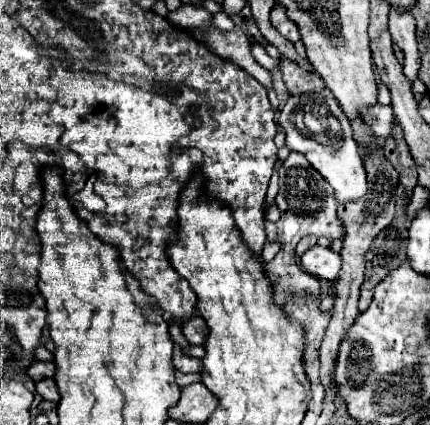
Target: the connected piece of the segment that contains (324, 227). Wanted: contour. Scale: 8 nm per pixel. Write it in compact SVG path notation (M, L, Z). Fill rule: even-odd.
M286 163L280 165L278 169L280 177L280 193L276 197L276 205L282 209L282 217L276 223L278 233L280 233L280 243L284 245L284 253L294 253L298 241L304 235L324 235L328 239L340 239L342 237L342 227L340 219L336 215L336 199L332 187L308 165L296 165L296 167L286 167Z

